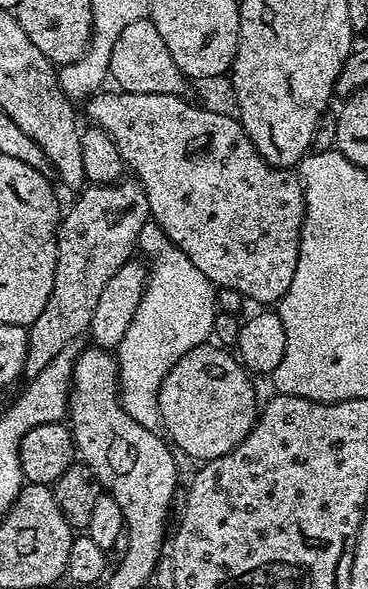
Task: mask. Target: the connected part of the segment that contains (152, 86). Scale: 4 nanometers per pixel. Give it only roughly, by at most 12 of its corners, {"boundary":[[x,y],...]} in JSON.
{"boundary":[[148,17],[116,37],[119,90],[185,96],[188,80]]}

